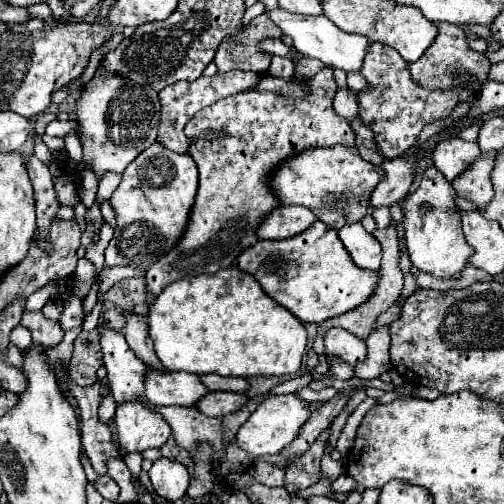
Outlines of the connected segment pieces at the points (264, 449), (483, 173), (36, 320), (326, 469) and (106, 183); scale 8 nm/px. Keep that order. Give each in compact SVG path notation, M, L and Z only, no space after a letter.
M295 393L291 395L267 395L259 407L251 413L251 417L239 427L237 431L237 443L243 451L251 455L273 455L281 453L295 437L299 437L303 425L311 417L311 405L303 399L299 399Z
M487 153L481 155L459 179L455 179L453 189L469 199L479 209L485 209L489 201L493 199L493 187L491 187L491 169L495 165L495 155Z
M37 311L37 313L23 313L21 325L31 329L31 335L33 335L33 343L31 345L33 347L49 349L49 347L59 345L59 341L63 339L63 331L61 331L59 323L51 321L51 319L45 319L41 311Z
M327 441L324 450L324 455L321 458L321 469L323 469L323 477L331 477L331 479L337 479L341 473L343 473L343 461L333 461L331 458L331 447Z
M103 173L101 177L101 185L99 185L99 191L97 191L97 201L103 203L105 199L111 197L111 193L117 189L117 185L121 183L123 179L123 173Z

